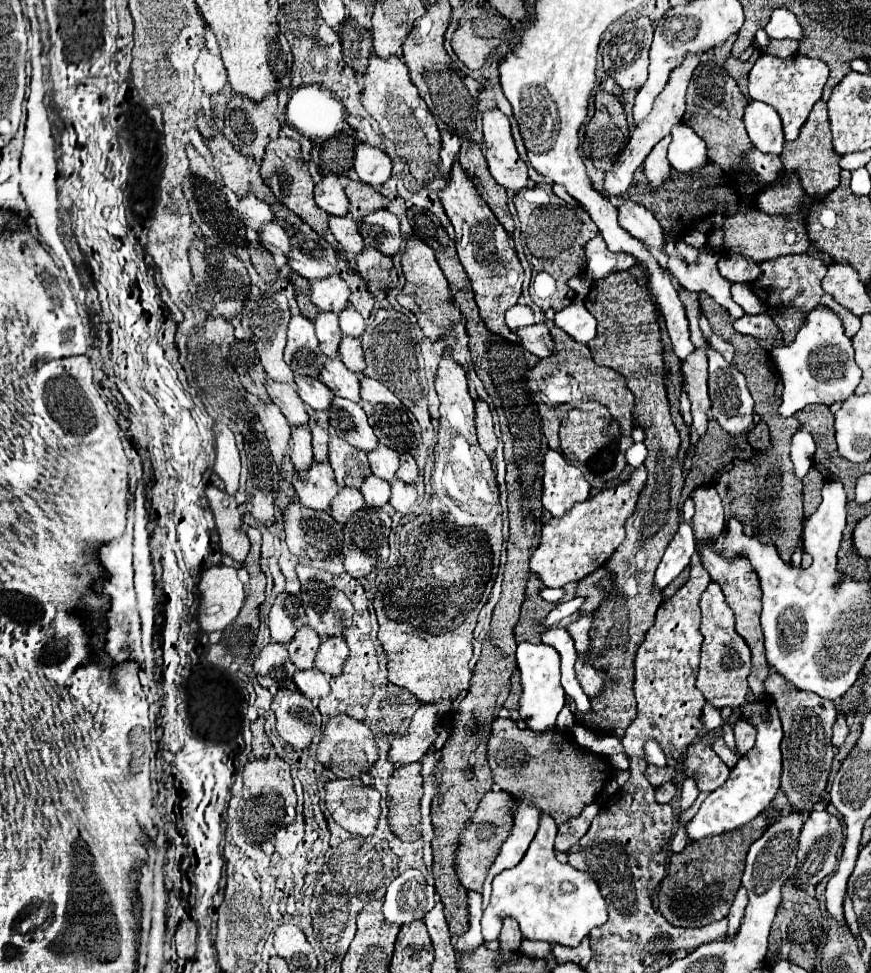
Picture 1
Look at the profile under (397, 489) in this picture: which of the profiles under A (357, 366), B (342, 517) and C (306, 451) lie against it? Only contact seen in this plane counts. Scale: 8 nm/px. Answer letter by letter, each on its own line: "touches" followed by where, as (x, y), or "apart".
A: apart
B: apart
C: apart

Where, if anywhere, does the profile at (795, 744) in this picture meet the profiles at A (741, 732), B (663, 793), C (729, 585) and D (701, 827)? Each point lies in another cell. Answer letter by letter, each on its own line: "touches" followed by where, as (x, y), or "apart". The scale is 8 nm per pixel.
A: apart
B: apart
C: touches (764, 685)
D: touches (781, 739)

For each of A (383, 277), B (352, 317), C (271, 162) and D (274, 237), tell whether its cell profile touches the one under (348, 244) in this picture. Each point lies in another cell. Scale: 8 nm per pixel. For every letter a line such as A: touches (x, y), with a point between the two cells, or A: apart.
A: touches (359, 252)
B: apart
C: touches (331, 232)
D: apart

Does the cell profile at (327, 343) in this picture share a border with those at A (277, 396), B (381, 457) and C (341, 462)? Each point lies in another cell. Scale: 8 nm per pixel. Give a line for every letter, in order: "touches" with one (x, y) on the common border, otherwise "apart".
A: apart
B: apart
C: apart

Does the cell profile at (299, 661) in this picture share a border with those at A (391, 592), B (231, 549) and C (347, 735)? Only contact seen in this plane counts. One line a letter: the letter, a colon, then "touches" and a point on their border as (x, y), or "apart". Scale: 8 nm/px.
A: apart
B: apart
C: apart

